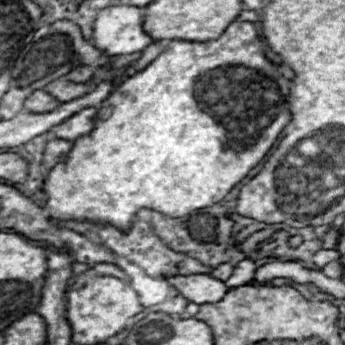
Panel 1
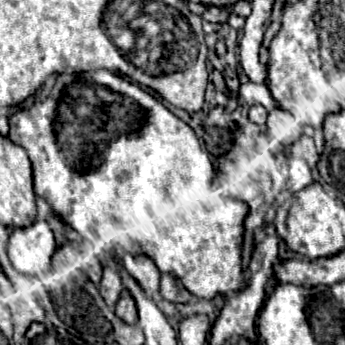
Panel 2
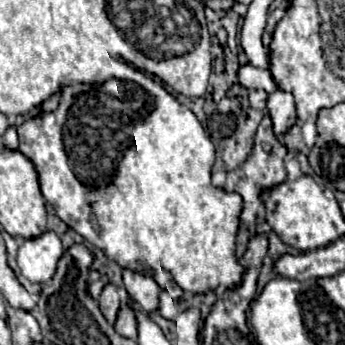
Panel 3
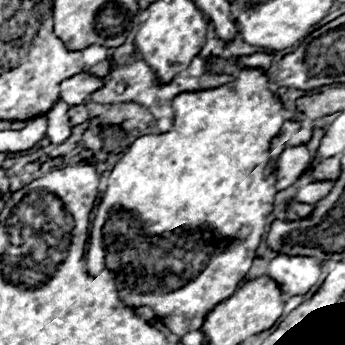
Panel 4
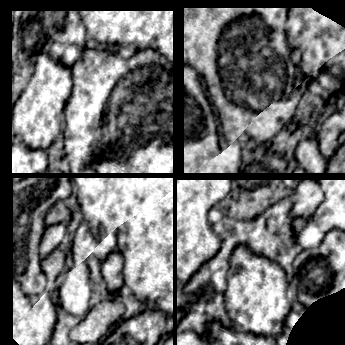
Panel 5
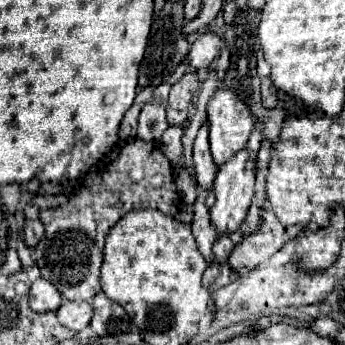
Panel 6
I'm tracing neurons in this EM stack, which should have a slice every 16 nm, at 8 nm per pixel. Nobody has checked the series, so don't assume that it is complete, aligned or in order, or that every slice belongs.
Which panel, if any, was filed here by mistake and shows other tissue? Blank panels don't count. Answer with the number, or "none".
6

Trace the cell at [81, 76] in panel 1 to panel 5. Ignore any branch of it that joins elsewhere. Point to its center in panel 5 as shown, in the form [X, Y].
[60, 213]

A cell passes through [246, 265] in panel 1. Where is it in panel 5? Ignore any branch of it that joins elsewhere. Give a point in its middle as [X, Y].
[308, 158]

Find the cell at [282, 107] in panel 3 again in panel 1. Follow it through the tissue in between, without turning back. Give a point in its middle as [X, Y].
[199, 289]

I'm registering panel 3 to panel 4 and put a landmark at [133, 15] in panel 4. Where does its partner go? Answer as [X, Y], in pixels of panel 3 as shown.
[333, 184]

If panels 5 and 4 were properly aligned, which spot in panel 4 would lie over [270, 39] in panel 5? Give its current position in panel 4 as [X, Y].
[6, 250]

